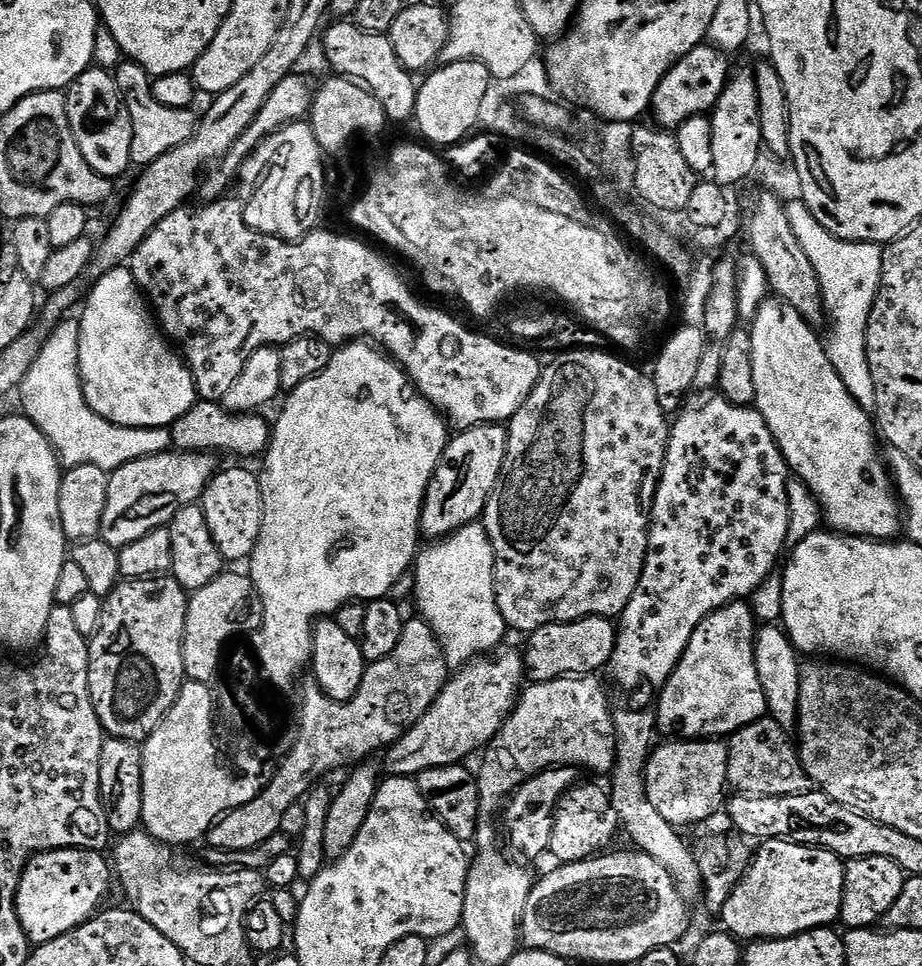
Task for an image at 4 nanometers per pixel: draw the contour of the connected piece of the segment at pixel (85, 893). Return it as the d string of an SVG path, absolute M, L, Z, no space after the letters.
M56 848L52 852L40 852L29 860L20 876L16 895L18 922L22 922L22 930L28 936L29 945L39 946L54 942L54 938L82 926L101 911L100 903L103 902L108 887L114 884L114 872L109 861L104 861L100 856L103 855L91 848Z

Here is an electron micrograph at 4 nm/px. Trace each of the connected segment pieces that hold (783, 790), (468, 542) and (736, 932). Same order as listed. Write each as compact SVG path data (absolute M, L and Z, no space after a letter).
M765 718L733 732L728 745L728 788L742 796L793 796L809 791L810 781L789 729Z
M475 522L462 526L457 532L444 539L435 541L430 548L432 549L429 552L421 551L414 561L414 576L416 572L416 604L420 607L419 615L430 625L436 637L440 639L440 645L444 651L444 657L449 669L459 670L472 660L478 660L481 656L495 653L505 643L504 632L506 633L506 625L496 605L496 555L494 554L494 546L486 534L483 523Z
M766 840L759 845L756 857L752 860L752 865L748 868L748 873L741 878L737 884L729 891L723 908L719 909L718 916L722 923L723 931L728 935L736 937L740 942L755 942L758 940L785 940L791 936L800 936L803 932L812 932L815 928L826 928L835 925L840 919L842 910L842 890L844 889L844 866L845 861L839 856L835 856L830 850L821 848L811 848L809 844L795 844L789 840Z

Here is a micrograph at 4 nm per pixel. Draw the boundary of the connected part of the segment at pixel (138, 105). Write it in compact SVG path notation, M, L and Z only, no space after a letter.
M125 59L117 65L114 75L118 82L118 90L124 95L124 101L130 110L130 122L134 122L133 165L147 166L154 163L158 158L162 158L162 154L182 146L196 133L198 116L192 108L162 106L162 102L155 100L147 91L140 92L140 84L147 85L150 77L133 60Z

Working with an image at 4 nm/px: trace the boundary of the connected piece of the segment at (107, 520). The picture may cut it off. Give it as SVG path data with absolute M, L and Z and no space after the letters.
M169 450L160 452L157 456L147 456L141 460L130 462L116 469L108 478L108 493L106 494L106 514L102 516L99 539L110 546L121 549L130 542L138 542L138 538L146 538L150 530L171 525L172 520L186 506L197 503L203 497L204 489L218 471L217 457L207 452L181 452Z

